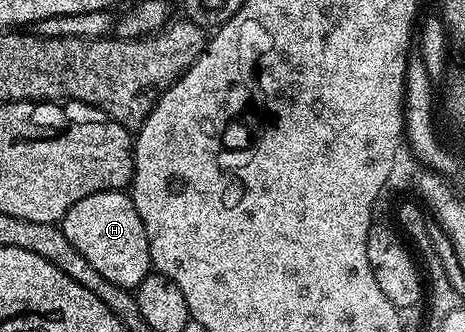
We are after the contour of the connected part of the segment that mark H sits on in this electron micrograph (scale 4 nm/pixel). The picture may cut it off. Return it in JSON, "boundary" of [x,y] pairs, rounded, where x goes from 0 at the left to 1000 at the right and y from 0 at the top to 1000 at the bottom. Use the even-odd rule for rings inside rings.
{"boundary":[[[269,575],[217,578],[189,596],[172,596],[155,633],[129,666],[133,702],[232,837],[232,849],[249,849],[260,867],[295,870],[297,855],[327,816],[323,792],[323,744],[310,693],[310,669],[301,669],[301,645],[292,645],[286,599]]]}

